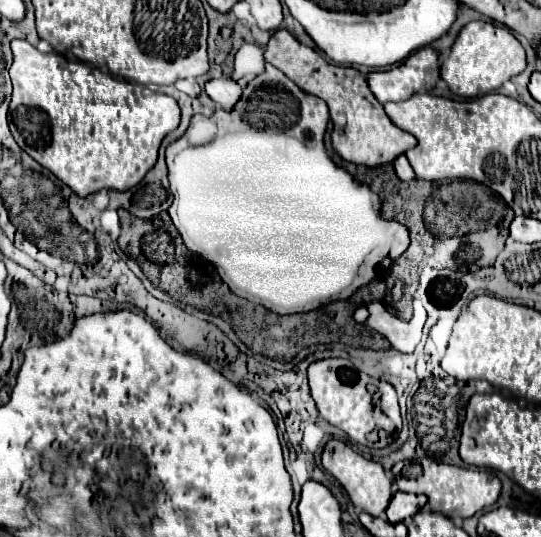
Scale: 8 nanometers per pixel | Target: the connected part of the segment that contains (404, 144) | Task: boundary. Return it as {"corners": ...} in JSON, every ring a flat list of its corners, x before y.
{"corners":[[277,29,271,35,265,49,265,61,281,69,305,93,313,93,327,103,333,121,331,145,341,159,357,165,375,167,391,163,397,155,415,147,415,137,391,123,391,119,383,111,383,105,377,103,375,95,371,93,367,79,355,67,339,67,325,61,317,51,299,43,285,29]]}

